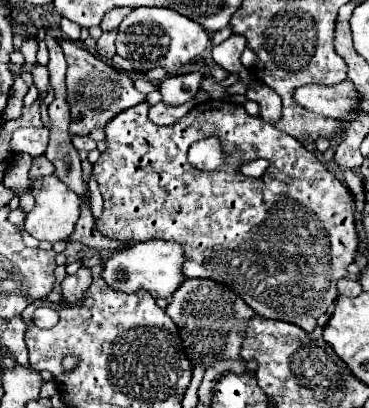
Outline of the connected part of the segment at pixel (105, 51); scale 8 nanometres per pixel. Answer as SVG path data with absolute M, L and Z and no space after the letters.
M115 31L101 35L101 39L97 41L97 53L105 59L113 59L113 55L115 55Z

